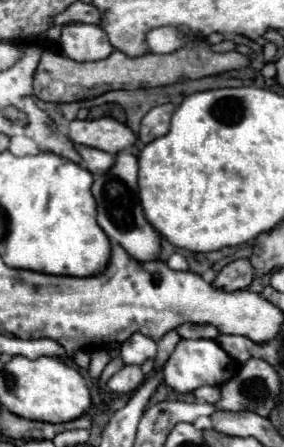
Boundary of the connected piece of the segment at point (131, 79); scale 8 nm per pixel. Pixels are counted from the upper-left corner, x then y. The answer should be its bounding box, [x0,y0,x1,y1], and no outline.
[34,42,248,102]

